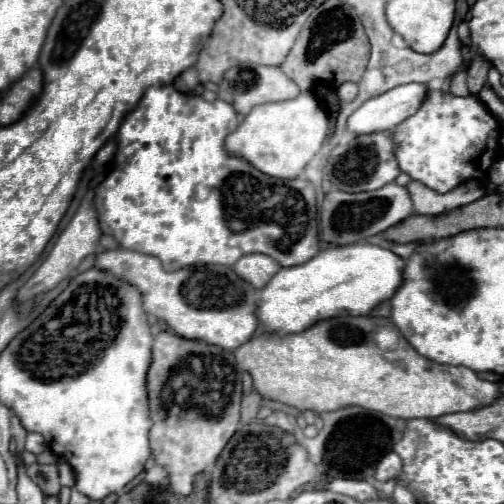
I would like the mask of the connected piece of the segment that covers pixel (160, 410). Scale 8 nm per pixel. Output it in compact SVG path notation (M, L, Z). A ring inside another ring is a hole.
M160 332L154 340L154 348L152 348L152 354L154 354L154 362L150 366L150 372L148 372L148 398L150 398L150 418L152 418L152 430L150 430L150 448L152 448L152 456L156 458L156 464L164 466L168 470L168 476L170 476L170 484L168 488L174 492L174 494L180 494L180 496L188 496L192 490L194 490L194 478L196 474L204 472L208 466L214 464L214 460L220 456L222 448L228 444L230 436L238 430L238 422L240 422L240 400L242 400L242 370L238 368L236 364L236 358L232 352L224 350L224 348L218 348L218 346L210 346L206 342L200 342L200 340L186 340L182 336L176 336L174 332Z

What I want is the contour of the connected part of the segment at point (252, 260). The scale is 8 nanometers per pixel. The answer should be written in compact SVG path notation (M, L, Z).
M246 254L236 264L234 270L242 280L254 284L256 288L264 288L266 282L280 270L280 264L266 254Z

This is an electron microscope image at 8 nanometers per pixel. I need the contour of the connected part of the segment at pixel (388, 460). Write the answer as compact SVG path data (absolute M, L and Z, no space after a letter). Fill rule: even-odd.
M388 452L388 454L378 462L378 468L376 468L374 478L380 480L380 482L394 480L400 470L402 470L402 458L400 458L396 452Z

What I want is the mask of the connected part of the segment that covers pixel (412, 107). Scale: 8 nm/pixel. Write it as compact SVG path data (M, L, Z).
M404 84L396 86L376 98L370 98L362 104L350 118L348 130L356 134L388 132L394 130L400 122L418 112L426 100L428 86L424 84Z

